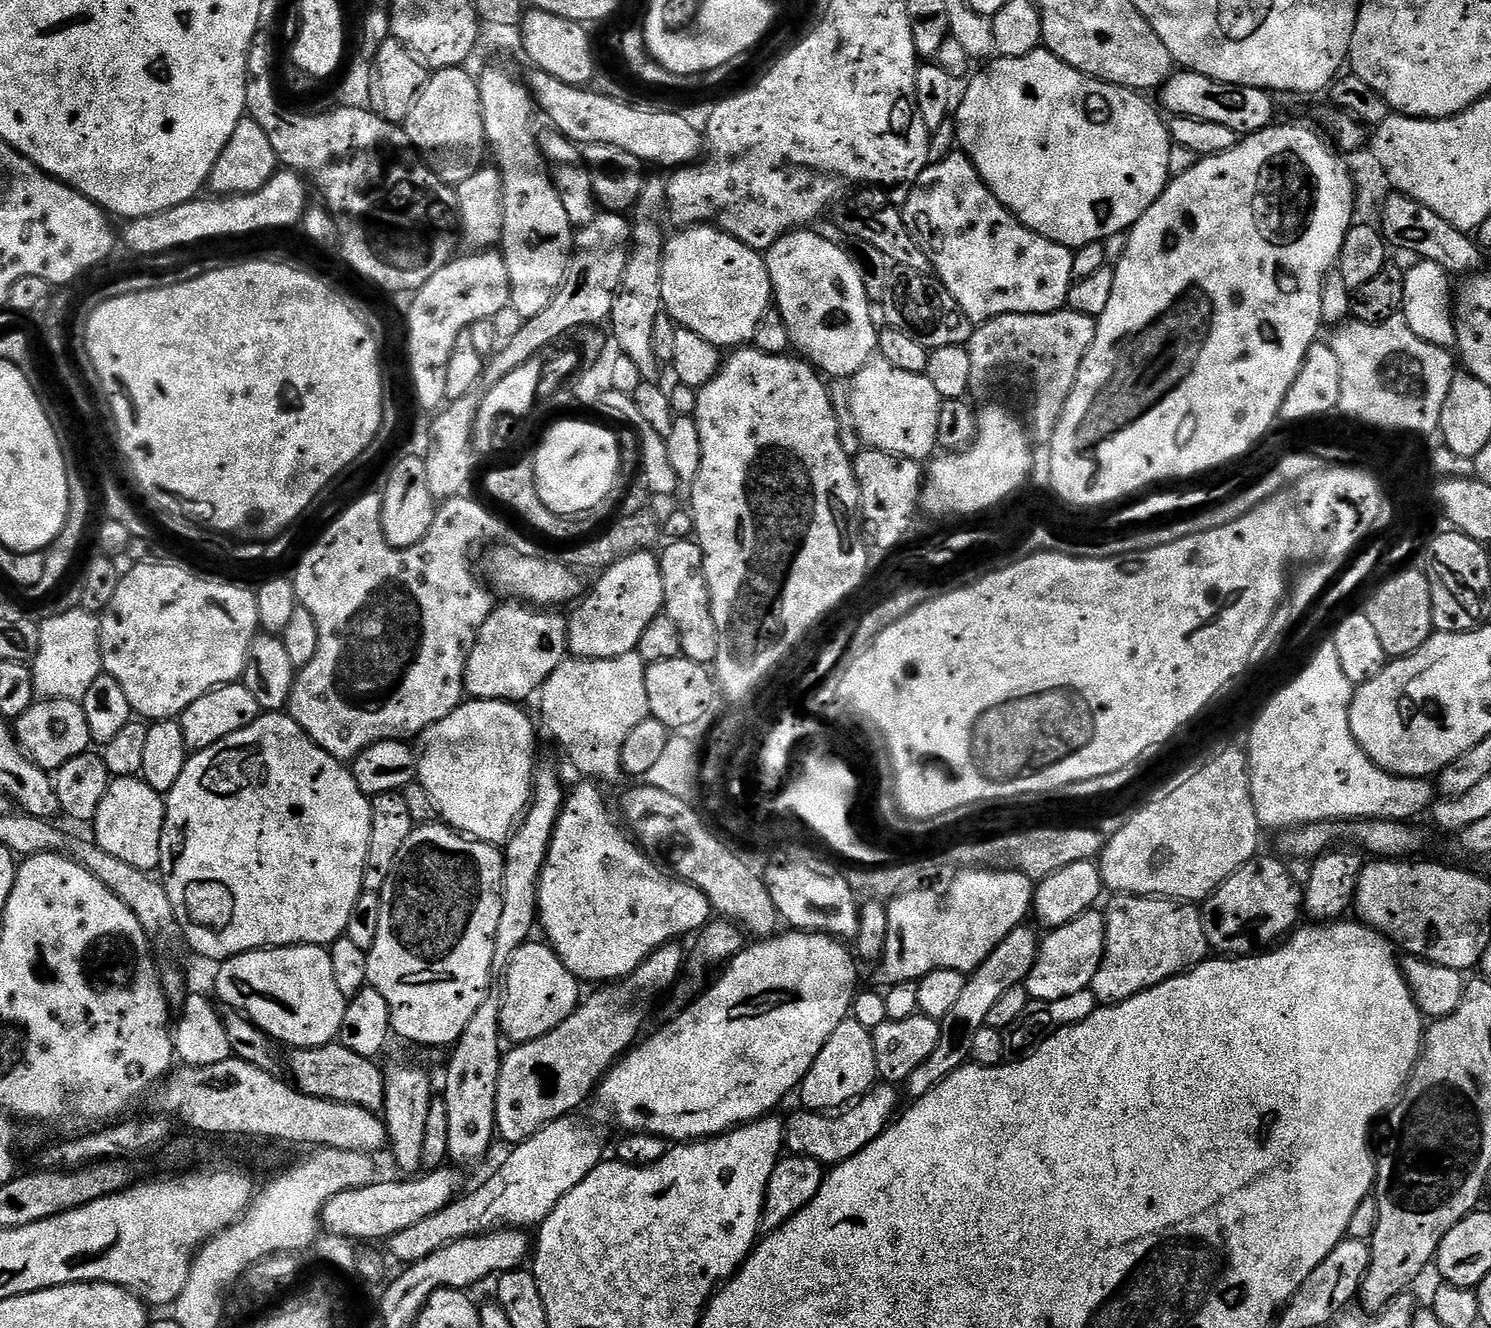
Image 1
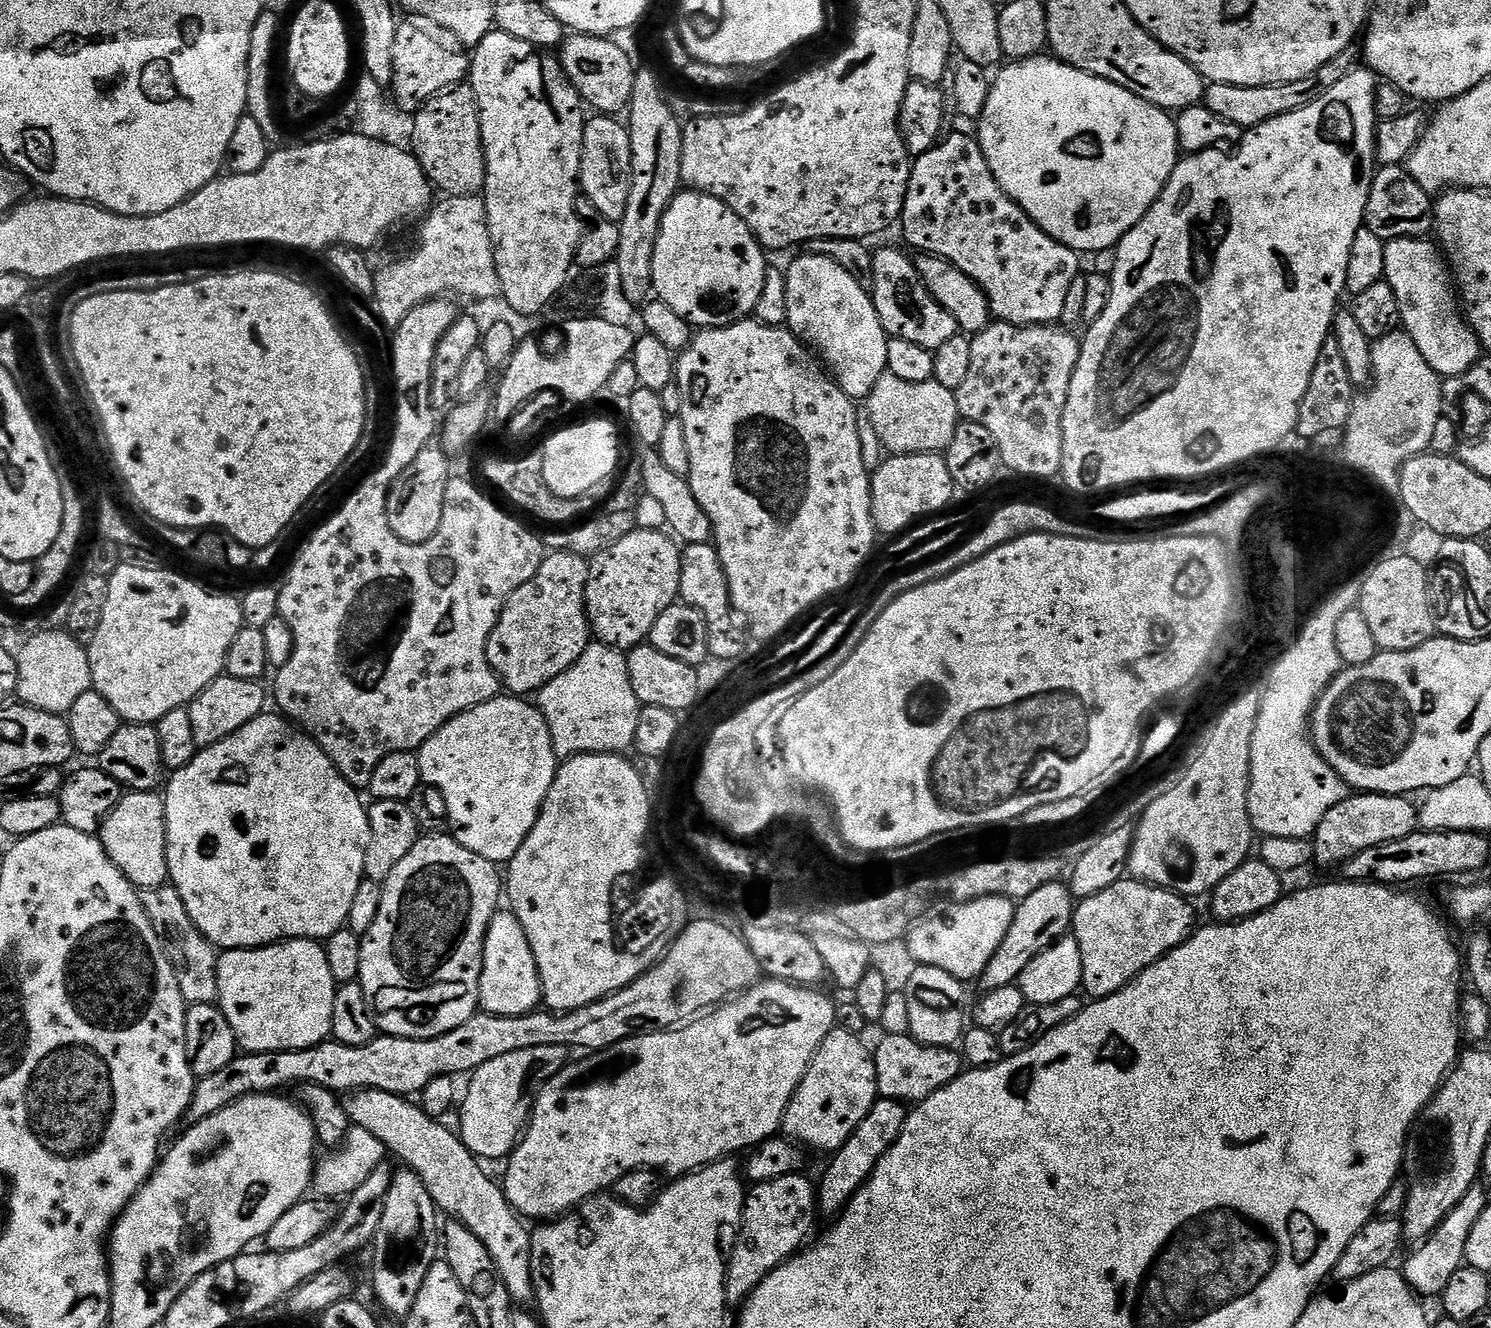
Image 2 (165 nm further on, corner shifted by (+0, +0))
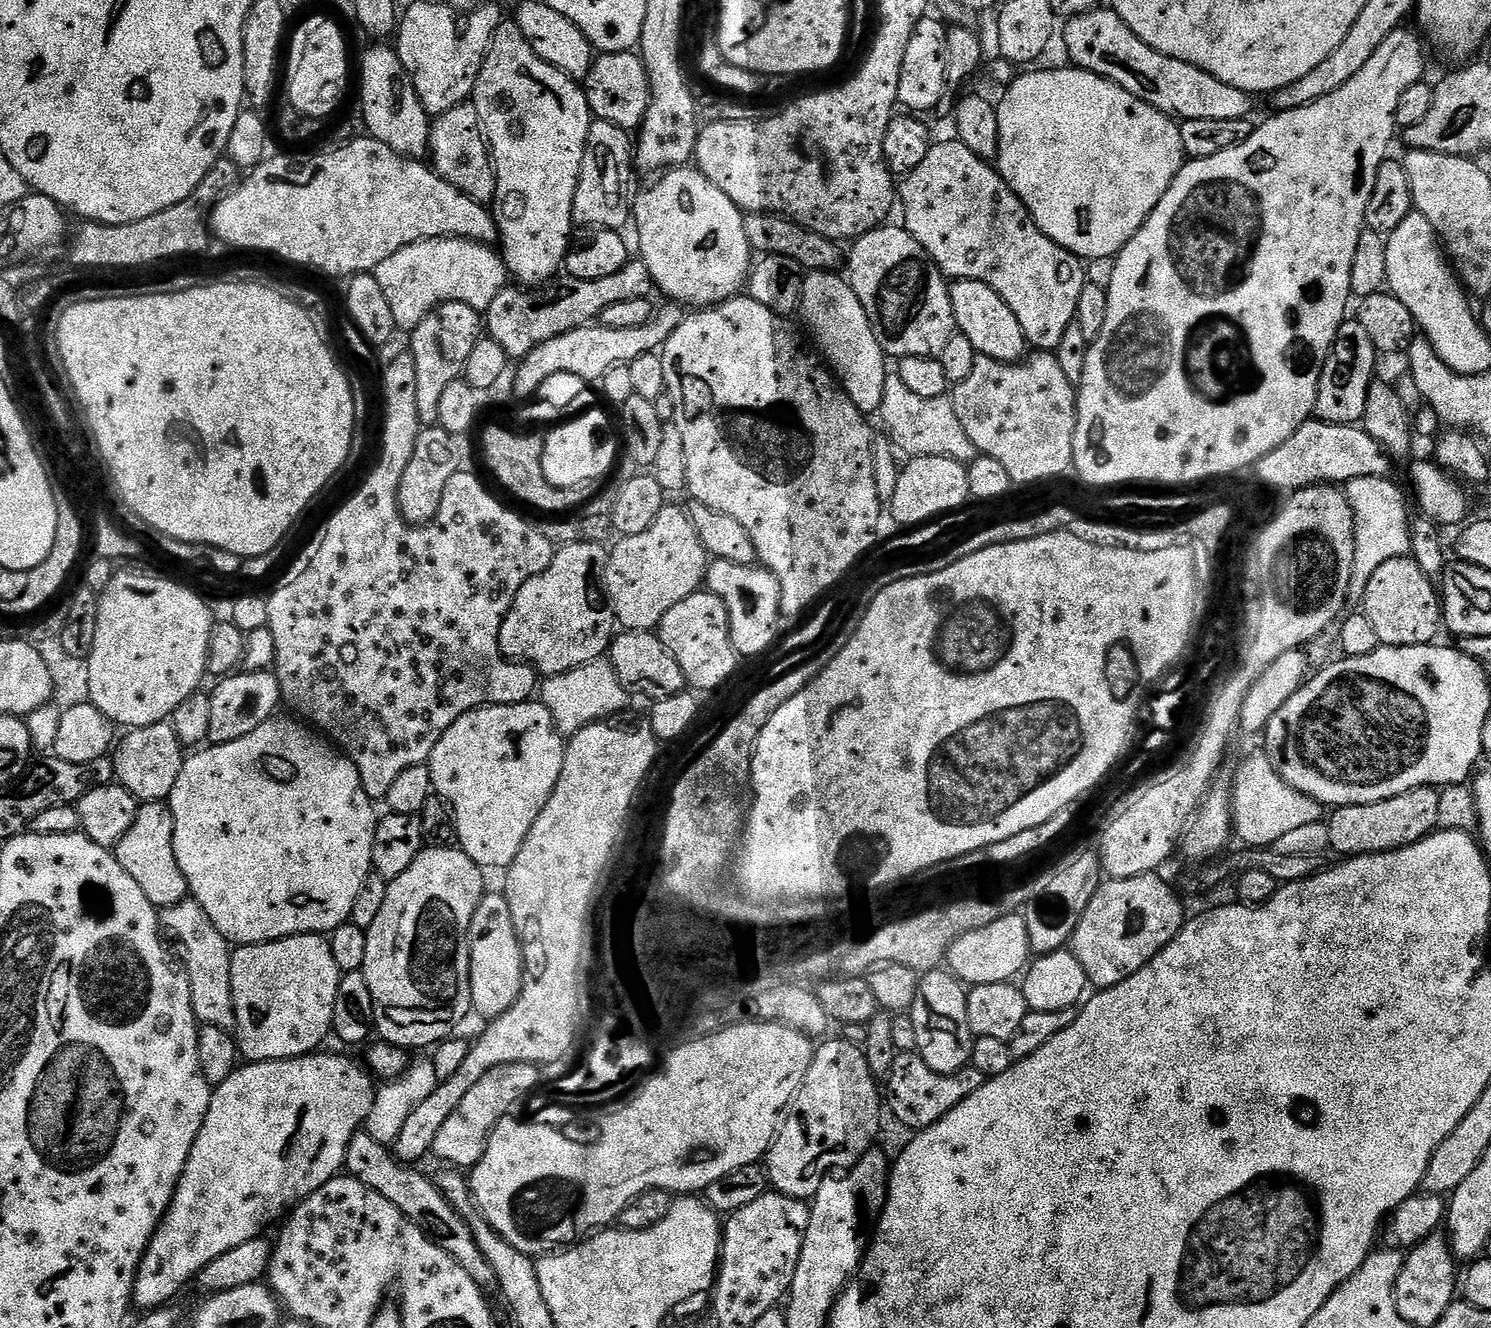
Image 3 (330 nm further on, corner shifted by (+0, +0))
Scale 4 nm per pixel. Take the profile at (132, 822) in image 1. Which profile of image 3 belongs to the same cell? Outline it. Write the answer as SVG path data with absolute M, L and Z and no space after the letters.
M141 803L136 809L134 824L116 843L114 855L122 870L142 886L142 894L146 894L157 910L174 906L189 895L178 858L174 858L174 818L167 803Z

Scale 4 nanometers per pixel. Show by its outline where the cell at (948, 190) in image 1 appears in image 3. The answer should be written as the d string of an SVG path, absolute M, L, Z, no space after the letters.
M955 138L933 143L925 160L899 181L898 204L901 209L904 207L903 227L928 252L945 277L986 282L1014 310L1033 349L1042 352L1056 349L1062 334L1066 334L1066 326L1077 319L1086 283L1085 265L1080 257L1042 234L1026 206L989 161L978 158L974 150Z

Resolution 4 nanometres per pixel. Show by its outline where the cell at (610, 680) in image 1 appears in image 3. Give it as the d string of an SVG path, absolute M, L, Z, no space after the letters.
M601 658L557 676L547 677L539 685L538 700L546 706L546 710L550 710L550 718L554 718L561 736L571 738L576 731L588 724L615 717L612 716L615 712L620 712L627 706L630 693L622 686L622 682L618 682L618 674L614 674L611 659Z

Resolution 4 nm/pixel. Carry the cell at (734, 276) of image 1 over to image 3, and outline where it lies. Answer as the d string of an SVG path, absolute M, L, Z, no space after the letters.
M672 166L663 173L664 177L657 182L653 188L648 188L644 193L635 197L632 206L632 216L634 224L637 224L636 236L640 239L639 259L644 261L644 264L650 270L652 275L653 285L657 289L660 288L665 292L667 299L672 302L679 302L681 305L689 306L688 304L696 304L697 309L703 310L709 306L715 306L724 303L726 300L732 299L745 287L748 279L749 271L754 263L754 249L750 246L750 242L746 238L746 226L744 225L745 213L735 204L730 202L730 198L726 198L726 194L722 194L722 190L718 190L718 186L714 186L714 182L710 182L710 178L706 178L699 170L692 166Z

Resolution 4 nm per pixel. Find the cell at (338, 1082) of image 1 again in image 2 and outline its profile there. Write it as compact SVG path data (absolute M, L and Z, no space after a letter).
M362 1088L347 1093L342 1103L349 1125L374 1134L374 1138L378 1138L391 1155L393 1152L401 1160L401 1165L411 1168L422 1182L426 1182L437 1209L445 1217L464 1223L486 1246L486 1250L490 1250L513 1301L520 1306L531 1305L534 1300L532 1232L524 1229L525 1221L513 1210L504 1196L503 1187L484 1173L485 1165L476 1159L459 1135L453 1129L451 1132L444 1122L426 1115L419 1103L386 1090Z

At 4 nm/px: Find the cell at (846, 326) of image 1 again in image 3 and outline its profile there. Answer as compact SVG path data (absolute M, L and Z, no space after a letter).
M832 270L809 271L804 278L798 312L804 315L813 338L824 347L823 359L834 369L834 375L850 402L854 402L862 413L876 414L884 401L884 383L890 378L890 372L884 369L886 357L878 338L874 338L874 330L870 326L870 318L866 318L866 310L862 310L862 302L858 302L847 279L836 274Z

